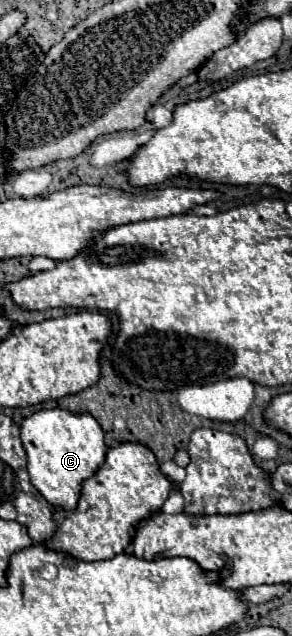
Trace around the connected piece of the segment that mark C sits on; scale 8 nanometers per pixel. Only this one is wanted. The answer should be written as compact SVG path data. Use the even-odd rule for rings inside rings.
M41 409L41 411L35 411L31 417L23 419L21 441L23 441L23 447L27 451L27 471L31 475L33 487L51 505L59 505L65 511L75 509L83 479L91 477L101 467L101 463L105 461L105 451L107 449L105 449L105 443L103 443L103 429L97 423L97 419L89 413L79 413L77 415L77 413L71 413L67 409Z

